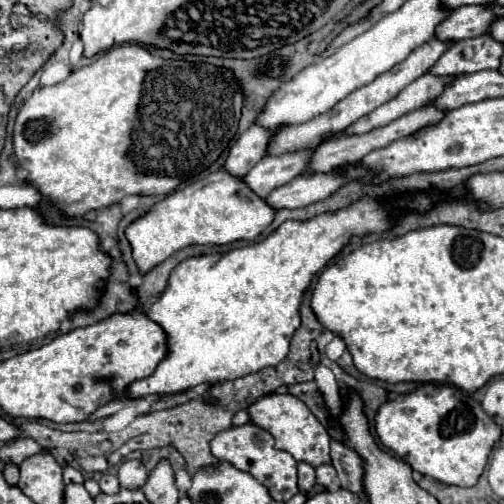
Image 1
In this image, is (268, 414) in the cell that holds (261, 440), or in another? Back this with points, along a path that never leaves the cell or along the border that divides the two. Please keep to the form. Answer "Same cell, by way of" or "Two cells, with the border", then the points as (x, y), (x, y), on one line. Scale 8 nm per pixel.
Two cells, with the border (250, 421), (258, 426), (258, 428), (269, 432), (274, 437), (276, 448), (291, 454), (297, 462)

